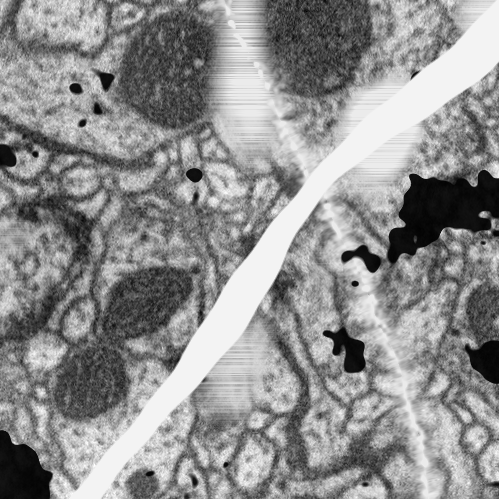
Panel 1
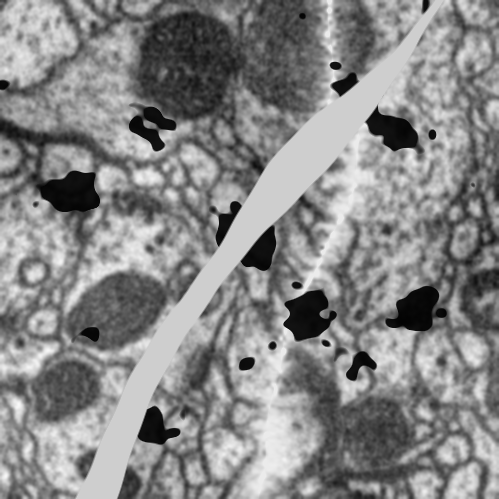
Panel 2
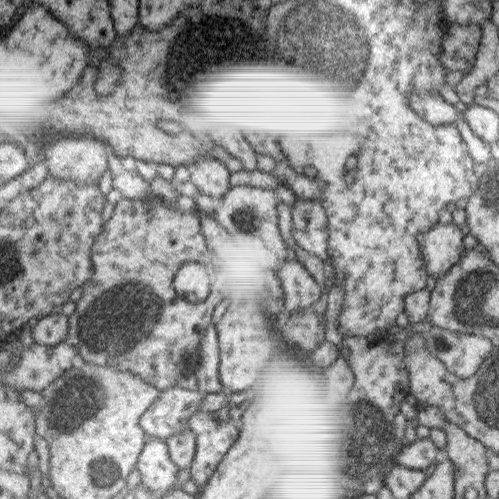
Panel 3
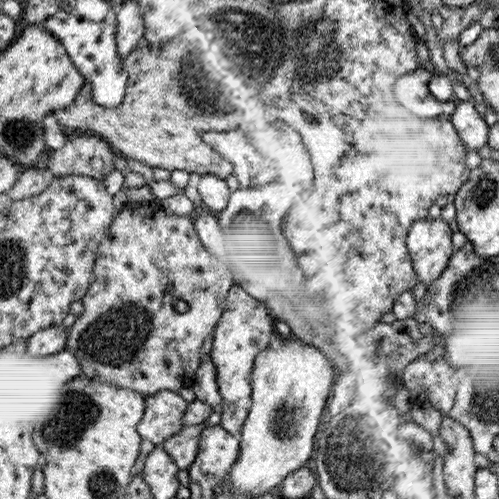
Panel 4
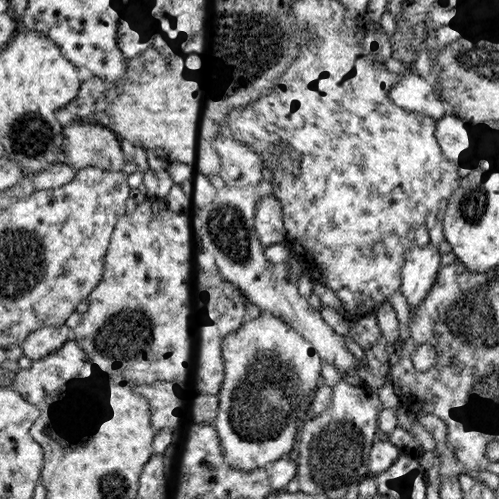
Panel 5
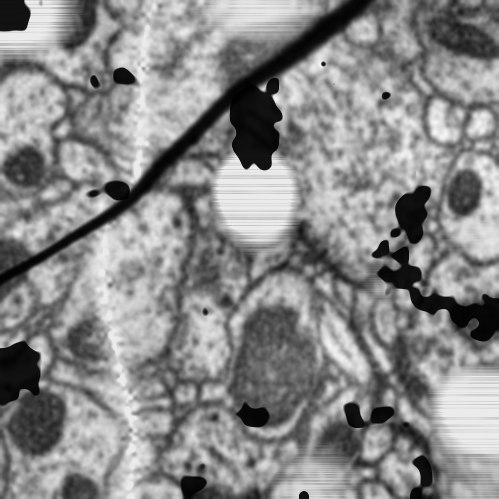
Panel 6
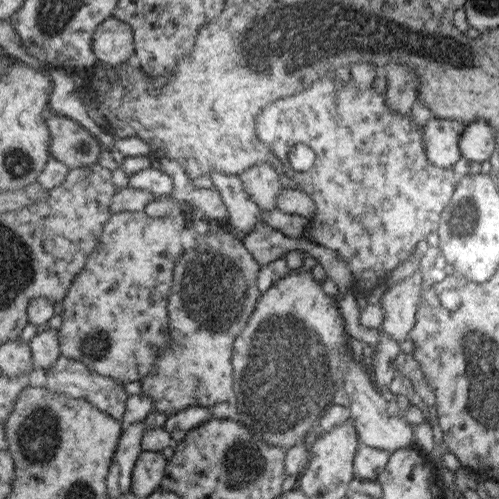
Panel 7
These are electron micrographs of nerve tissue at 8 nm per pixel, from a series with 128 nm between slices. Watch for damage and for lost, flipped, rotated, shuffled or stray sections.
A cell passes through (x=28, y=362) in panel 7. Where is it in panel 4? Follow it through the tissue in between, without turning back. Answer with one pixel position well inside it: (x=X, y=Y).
(x=52, y=340)

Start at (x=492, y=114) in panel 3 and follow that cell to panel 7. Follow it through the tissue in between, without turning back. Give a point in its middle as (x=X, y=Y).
(x=442, y=137)

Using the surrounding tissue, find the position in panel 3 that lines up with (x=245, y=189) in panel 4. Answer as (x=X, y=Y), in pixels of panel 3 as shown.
(x=240, y=182)

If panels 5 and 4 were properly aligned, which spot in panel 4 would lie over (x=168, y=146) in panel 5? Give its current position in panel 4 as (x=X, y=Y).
(x=160, y=152)

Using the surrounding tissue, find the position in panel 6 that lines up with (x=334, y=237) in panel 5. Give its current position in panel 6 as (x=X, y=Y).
(x=339, y=219)

